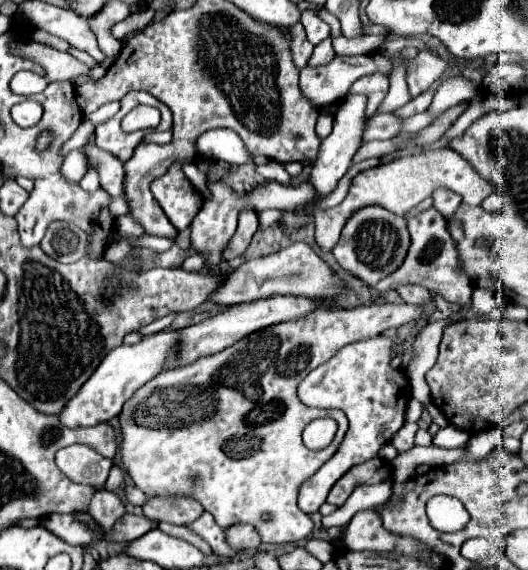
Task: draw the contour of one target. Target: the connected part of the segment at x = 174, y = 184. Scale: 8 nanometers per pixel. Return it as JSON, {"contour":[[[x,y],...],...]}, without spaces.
{"contour":[[[175,162],[161,178],[155,178],[151,192],[177,230],[185,230],[193,222],[203,202],[199,190],[183,174],[183,162]]]}

